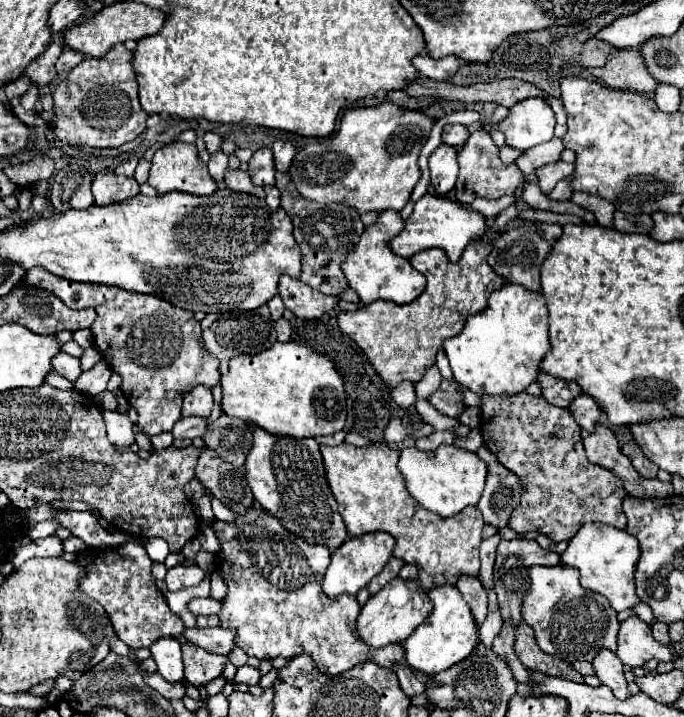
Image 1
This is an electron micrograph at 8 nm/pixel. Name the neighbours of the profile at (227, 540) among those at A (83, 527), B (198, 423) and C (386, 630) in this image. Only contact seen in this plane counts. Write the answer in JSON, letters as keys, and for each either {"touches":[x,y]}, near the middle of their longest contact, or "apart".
{"A":"apart","B":"apart","C":{"touches":[362,640]}}

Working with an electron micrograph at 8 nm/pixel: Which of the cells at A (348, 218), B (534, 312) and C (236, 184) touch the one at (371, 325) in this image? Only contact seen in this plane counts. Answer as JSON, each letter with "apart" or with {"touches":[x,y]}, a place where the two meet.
{"A":"apart","B":{"touches":[471,315]},"C":"apart"}

